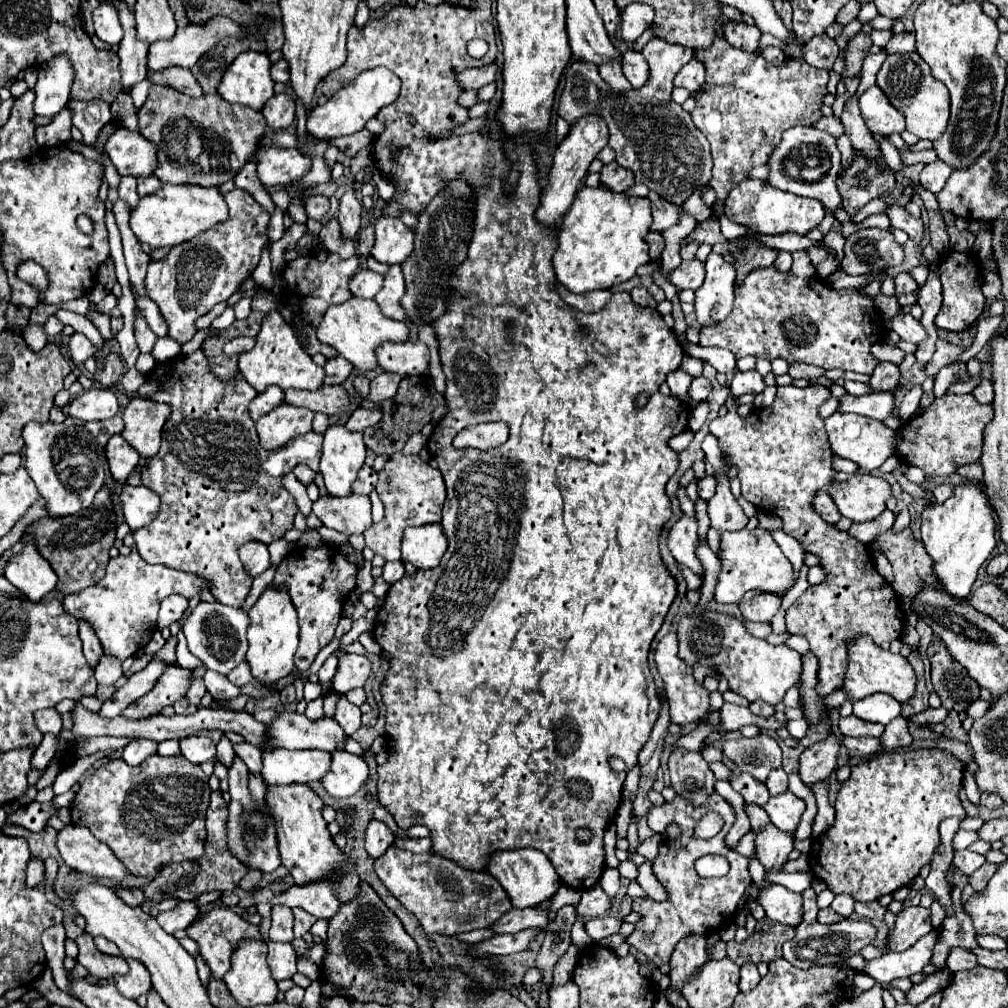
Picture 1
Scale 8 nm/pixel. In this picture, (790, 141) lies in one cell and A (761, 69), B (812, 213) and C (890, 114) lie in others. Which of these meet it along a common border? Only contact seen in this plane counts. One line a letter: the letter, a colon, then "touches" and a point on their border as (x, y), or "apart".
A: touches (782, 136)
B: touches (796, 194)
C: apart

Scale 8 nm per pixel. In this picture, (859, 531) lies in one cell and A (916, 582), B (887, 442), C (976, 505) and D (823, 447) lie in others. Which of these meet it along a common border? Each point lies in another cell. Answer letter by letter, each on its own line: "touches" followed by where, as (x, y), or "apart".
A: touches (880, 535)
B: apart
C: apart
D: touches (858, 538)

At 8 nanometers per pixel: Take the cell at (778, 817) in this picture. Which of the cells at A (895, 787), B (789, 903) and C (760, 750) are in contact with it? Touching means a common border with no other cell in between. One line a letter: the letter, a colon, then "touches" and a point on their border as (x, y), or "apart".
A: apart
B: apart
C: apart

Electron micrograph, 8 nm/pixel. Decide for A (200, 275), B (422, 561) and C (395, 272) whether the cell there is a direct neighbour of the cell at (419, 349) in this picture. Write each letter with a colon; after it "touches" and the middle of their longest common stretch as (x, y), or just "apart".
A: apart
B: apart
C: apart

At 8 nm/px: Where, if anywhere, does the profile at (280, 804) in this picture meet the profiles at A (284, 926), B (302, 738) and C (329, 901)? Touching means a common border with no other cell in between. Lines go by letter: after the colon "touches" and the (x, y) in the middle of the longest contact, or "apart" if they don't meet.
A: apart
B: apart
C: touches (323, 878)

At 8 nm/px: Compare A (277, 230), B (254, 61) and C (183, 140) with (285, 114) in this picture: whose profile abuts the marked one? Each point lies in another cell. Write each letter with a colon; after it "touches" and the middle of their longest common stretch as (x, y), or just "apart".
A: apart
B: touches (266, 102)
C: touches (265, 120)

